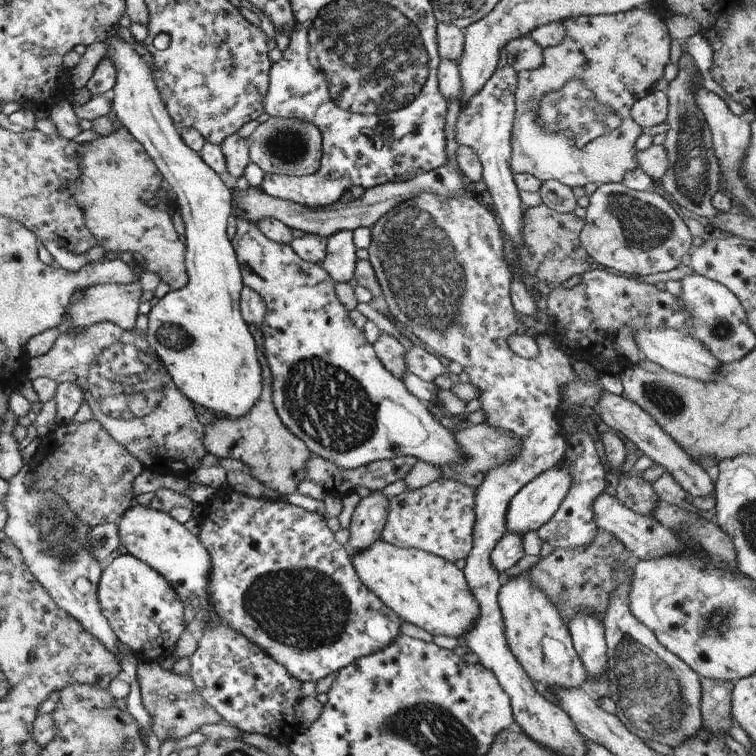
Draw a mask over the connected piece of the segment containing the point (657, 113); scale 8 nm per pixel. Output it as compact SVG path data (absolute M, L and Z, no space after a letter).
M651 91L631 104L629 116L639 128L646 131L666 120L667 106L667 96L662 91Z

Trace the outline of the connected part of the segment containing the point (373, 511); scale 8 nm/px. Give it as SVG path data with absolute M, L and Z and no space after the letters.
M374 490L357 502L348 526L349 554L359 554L359 550L367 550L373 542L381 540L381 529L387 516L388 498L383 492Z

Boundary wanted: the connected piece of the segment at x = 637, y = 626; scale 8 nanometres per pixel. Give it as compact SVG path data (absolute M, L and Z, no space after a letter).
M617 566L611 572L617 586L611 592L611 602L603 612L602 627L607 650L607 694L615 704L614 715L627 730L637 737L654 739L670 749L679 746L685 738L691 738L702 726L699 701L700 677L680 658L671 654L657 642L656 636L647 630L629 612L629 582L632 567Z

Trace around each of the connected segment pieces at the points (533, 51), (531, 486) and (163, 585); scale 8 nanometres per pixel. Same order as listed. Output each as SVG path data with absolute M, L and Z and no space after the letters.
M519 37L505 43L506 65L516 73L541 66L543 53L529 37Z
M561 462L537 474L531 482L524 484L523 488L520 488L509 501L507 512L505 512L505 532L523 535L529 530L537 530L541 524L545 524L551 518L570 488L571 474L565 466L561 466Z
M119 555L101 571L97 584L97 600L101 614L107 619L113 634L122 642L138 661L157 661L160 658L173 655L175 642L183 632L183 606L173 592L169 582L161 578L155 570L137 560L134 556Z

